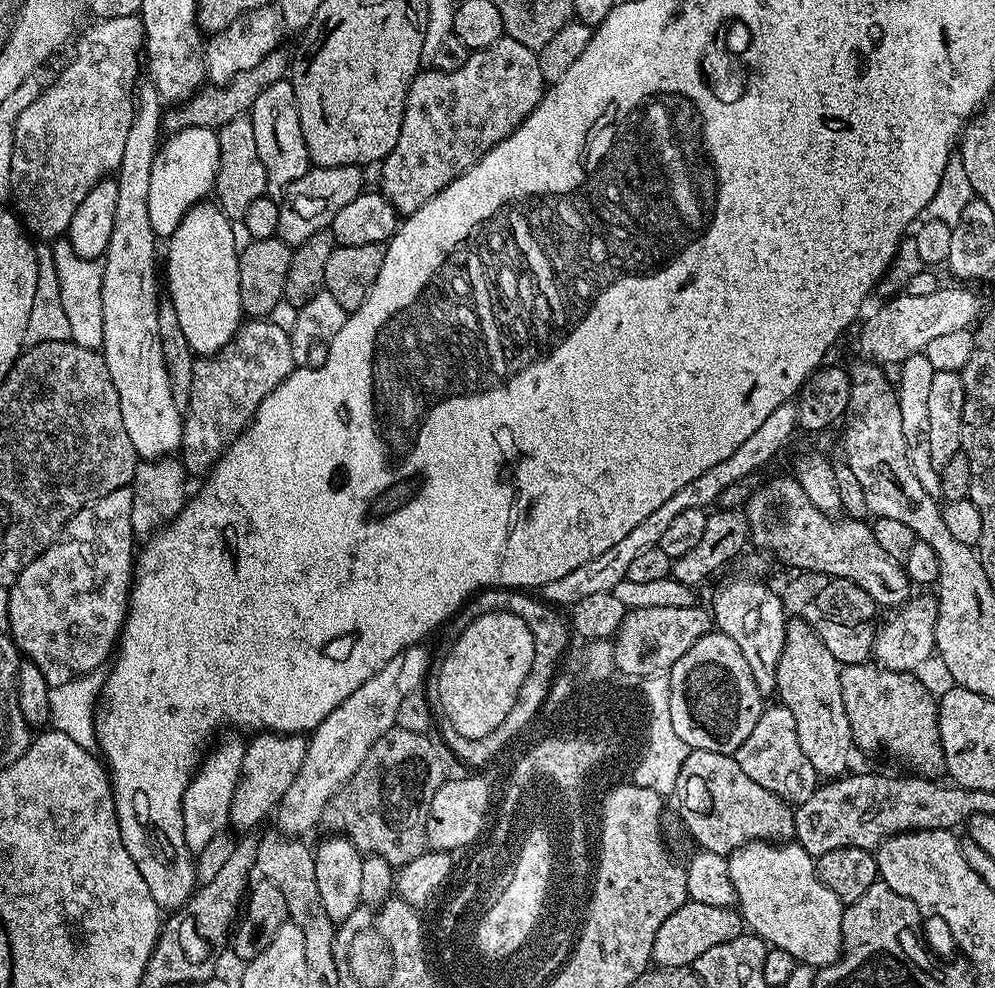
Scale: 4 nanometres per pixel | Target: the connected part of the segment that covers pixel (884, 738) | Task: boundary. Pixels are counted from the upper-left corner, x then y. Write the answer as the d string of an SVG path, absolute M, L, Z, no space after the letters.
M876 662L845 664L840 670L842 682L842 702L846 706L846 718L850 718L852 742L864 752L876 752L879 748L889 748L896 760L901 760L913 773L936 778L944 772L944 754L938 728L937 697L928 692L926 686L911 672L895 672L881 667Z

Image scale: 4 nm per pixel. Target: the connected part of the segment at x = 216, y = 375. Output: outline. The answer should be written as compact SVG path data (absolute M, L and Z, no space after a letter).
M272 318L245 319L229 344L213 351L209 360L196 360L178 452L189 477L203 478L212 471L224 451L252 421L260 403L297 367L289 329L274 321Z

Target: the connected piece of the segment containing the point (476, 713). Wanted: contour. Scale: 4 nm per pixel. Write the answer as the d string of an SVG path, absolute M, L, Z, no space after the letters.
M491 612L482 614L470 623L449 652L452 660L444 664L444 676L440 676L440 693L442 698L442 716L451 721L459 734L465 738L485 738L491 734L510 714L514 702L518 698L518 690L522 690L522 682L530 674L530 666L534 662L534 634L530 634L530 626L522 622L522 618L514 618L514 614Z

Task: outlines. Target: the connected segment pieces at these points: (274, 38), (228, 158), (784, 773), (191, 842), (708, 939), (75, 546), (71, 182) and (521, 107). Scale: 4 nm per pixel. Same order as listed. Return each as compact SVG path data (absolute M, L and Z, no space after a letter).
M275 7L259 8L242 14L226 30L213 32L207 37L204 45L204 74L207 83L212 86L229 84L238 74L254 70L266 54L270 54L281 43L282 21Z
M251 115L230 118L230 122L226 122L218 129L215 203L227 214L229 220L243 220L246 210L257 198L265 195L267 190L266 166L262 166L262 158L258 158L258 145L254 139L254 122Z
M783 706L775 707L765 707L758 722L754 722L754 730L750 730L750 738L738 746L734 755L738 766L742 766L742 771L753 782L758 782L758 786L778 794L790 806L798 806L806 802L810 794L814 794L818 787L818 777L814 766L810 766L810 758L806 758L798 742L794 714L790 714L790 710Z
M243 739L226 741L216 753L213 751L201 763L190 786L186 788L182 800L182 824L186 834L186 846L193 854L205 849L213 840L214 834L225 831L229 827L230 802L234 802L234 790L238 786L245 747Z
M689 899L658 930L652 947L652 964L657 969L688 968L710 946L718 946L718 942L726 942L730 938L745 935L746 925L735 907L706 906L706 902L694 902Z
M126 487L110 490L110 494L106 494L106 498L98 498L87 504L82 510L78 510L78 514L74 514L64 523L64 528L57 534L56 541L45 552L38 554L38 558L34 558L34 562L30 562L30 566L26 566L26 570L22 570L11 588L7 589L9 616L6 631L12 637L21 657L34 662L34 666L38 666L38 670L42 670L42 678L46 678L49 688L62 686L62 682L70 682L82 675L91 676L99 673L100 667L104 663L104 667L109 663L110 657L117 647L120 630L124 626L124 615L128 612L128 594L134 579L134 548L132 552L134 537L130 526L130 506L134 506L134 498L131 487Z
M139 15L127 16L126 18L110 18L109 20L96 20L93 28L88 28L84 33L79 33L78 39L75 41L76 53L72 56L72 61L61 70L56 76L56 81L52 85L41 87L38 98L34 98L34 102L30 102L30 106L26 106L26 110L22 110L22 114L18 114L18 122L14 126L14 142L12 143L12 153L10 154L10 193L11 203L14 205L14 211L20 217L25 229L33 237L39 238L41 241L55 241L57 238L63 237L70 226L70 218L74 218L74 210L78 210L78 206L82 206L82 198L86 198L86 194L90 194L90 190L94 190L94 186L98 186L98 182L109 179L119 169L122 162L122 154L126 150L126 136L130 134L130 122L134 122L134 114L136 113L136 93L138 91L138 81L142 76L142 53L144 52L144 23L140 21Z
M506 35L494 42L494 46L475 49L462 70L417 72L406 94L406 110L398 142L382 161L379 191L383 192L401 217L414 215L423 204L430 202L430 198L450 186L450 182L473 168L494 146L498 146L498 142L508 137L540 105L545 91L546 82L542 78L537 49L522 46L522 42Z

